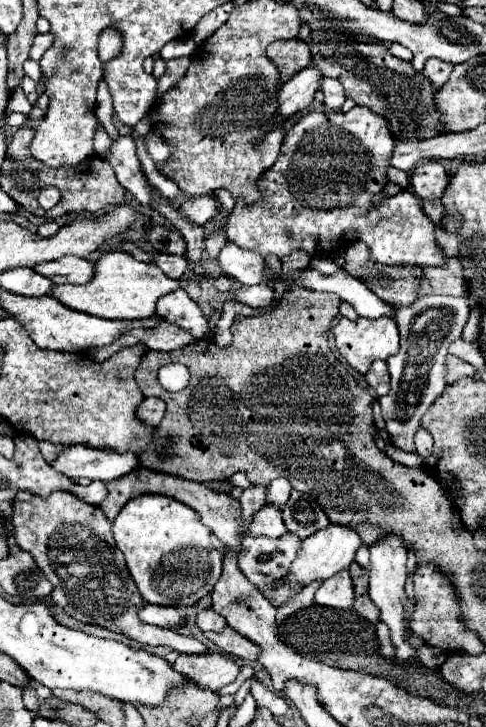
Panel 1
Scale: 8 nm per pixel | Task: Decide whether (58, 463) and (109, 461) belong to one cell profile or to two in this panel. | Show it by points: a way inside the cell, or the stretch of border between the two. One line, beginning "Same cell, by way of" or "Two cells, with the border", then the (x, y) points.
Same cell, by way of (102, 456)

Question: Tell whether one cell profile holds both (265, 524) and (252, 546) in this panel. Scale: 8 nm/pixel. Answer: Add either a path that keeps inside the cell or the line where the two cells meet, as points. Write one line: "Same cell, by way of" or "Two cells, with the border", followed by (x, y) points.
Two cells, with the border (250, 534), (252, 534), (253, 536), (267, 535), (271, 538), (281, 538), (282, 535), (285, 535), (287, 533), (287, 531)

